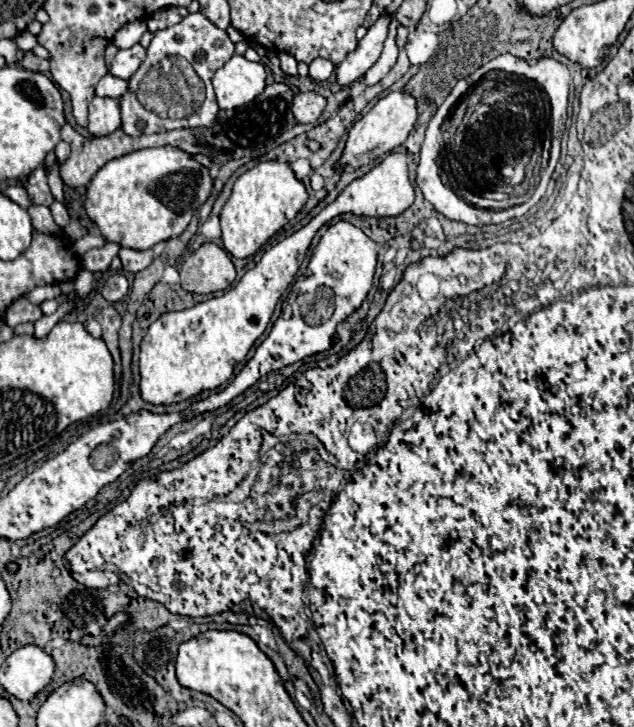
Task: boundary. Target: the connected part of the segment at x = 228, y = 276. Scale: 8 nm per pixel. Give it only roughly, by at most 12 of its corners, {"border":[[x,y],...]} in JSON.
{"border":[[200,245],[180,267],[190,293],[226,291],[236,279],[228,253]]}

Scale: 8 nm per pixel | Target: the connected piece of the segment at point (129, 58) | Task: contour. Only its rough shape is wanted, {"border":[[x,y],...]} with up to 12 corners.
{"border":[[138,43],[118,51],[110,75],[130,79],[144,59]]}

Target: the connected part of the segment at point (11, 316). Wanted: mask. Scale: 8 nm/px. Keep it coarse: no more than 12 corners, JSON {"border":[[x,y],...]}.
{"border":[[21,297],[6,310],[10,327],[36,322],[43,313]]}

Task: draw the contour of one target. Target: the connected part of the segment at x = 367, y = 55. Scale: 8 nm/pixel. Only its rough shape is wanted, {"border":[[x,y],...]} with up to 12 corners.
{"border":[[390,15],[368,29],[336,65],[336,83],[352,85],[378,61]]}

